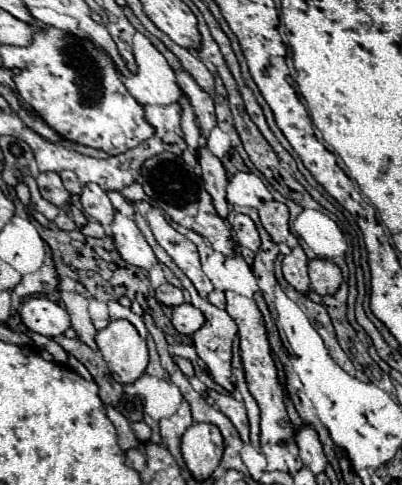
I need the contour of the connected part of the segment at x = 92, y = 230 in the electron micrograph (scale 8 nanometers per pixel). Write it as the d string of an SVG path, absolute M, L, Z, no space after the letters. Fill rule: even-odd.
M88 220L88 224L84 224L82 228L80 228L80 232L84 234L84 236L94 236L94 238L104 238L106 234L104 234L104 228L98 224L98 222L94 222L94 220Z

